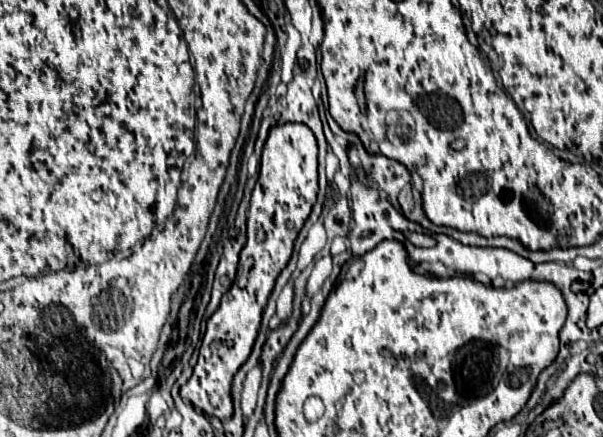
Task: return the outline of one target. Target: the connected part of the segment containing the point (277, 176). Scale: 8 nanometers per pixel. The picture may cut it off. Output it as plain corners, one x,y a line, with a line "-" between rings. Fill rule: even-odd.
285,123
273,127
263,147
259,179
251,195
247,243
241,251
241,265
247,257
253,257
253,265
247,271
245,285
239,287
233,283
231,289
223,295
219,309
207,319
207,331
199,349
199,361
193,367
191,379
181,387
181,397
211,417
229,419
233,415
233,375
243,365
243,361
247,361
253,349
263,307
267,305
267,297
275,285
277,275
285,269
293,253
293,243
313,209
317,189
317,139
313,131
301,123
-
257,229
265,231
265,241
261,243
255,241

